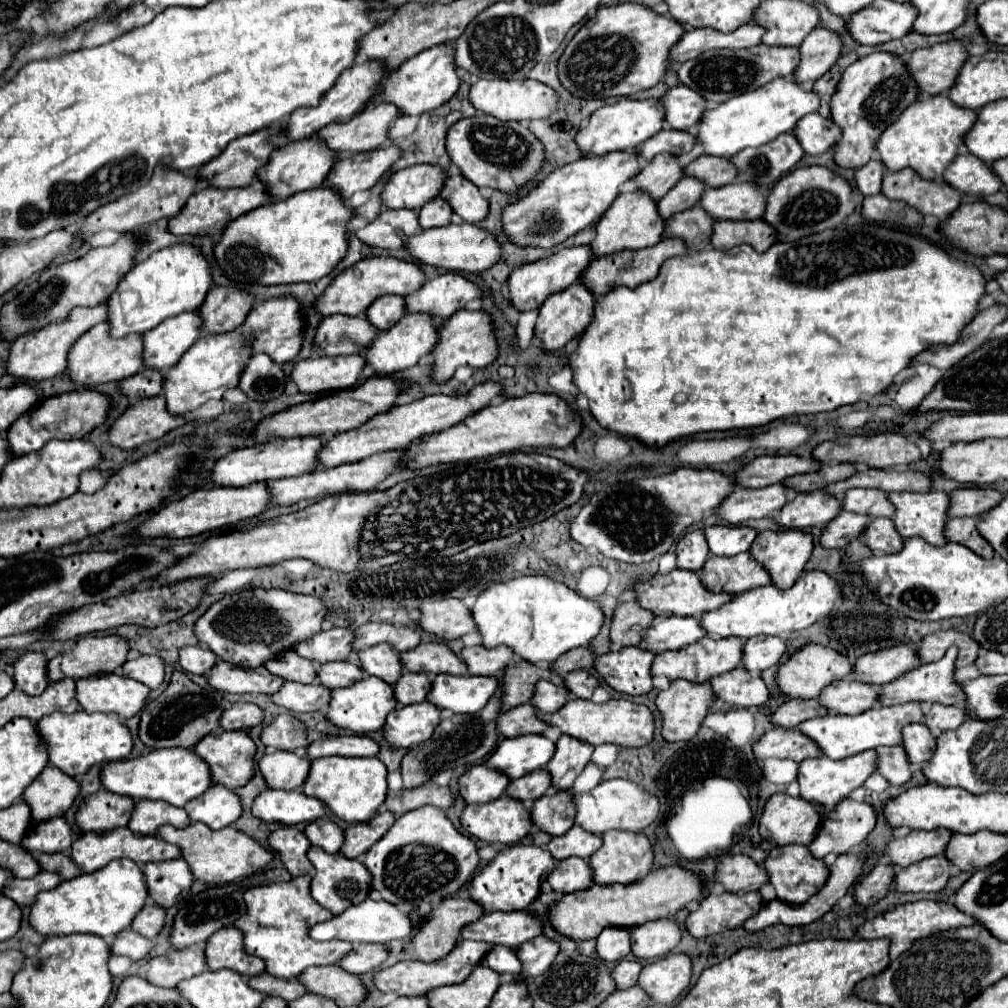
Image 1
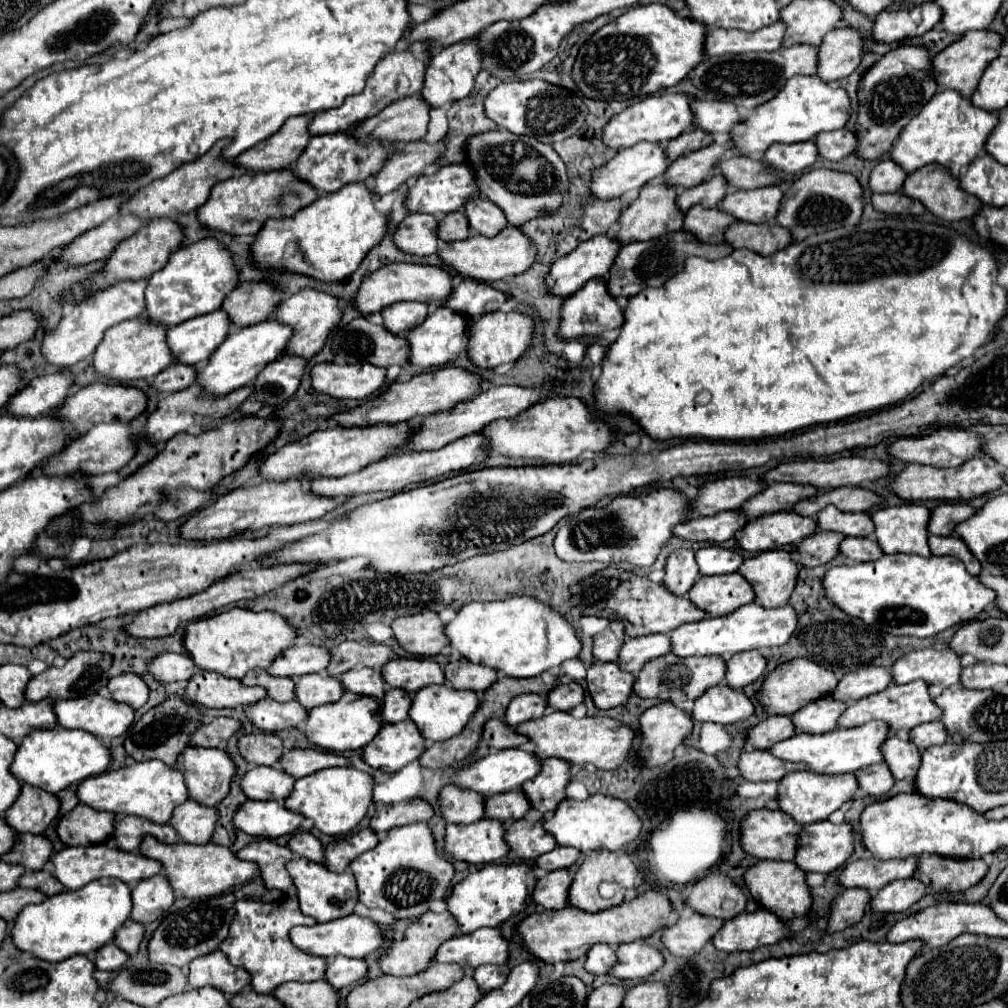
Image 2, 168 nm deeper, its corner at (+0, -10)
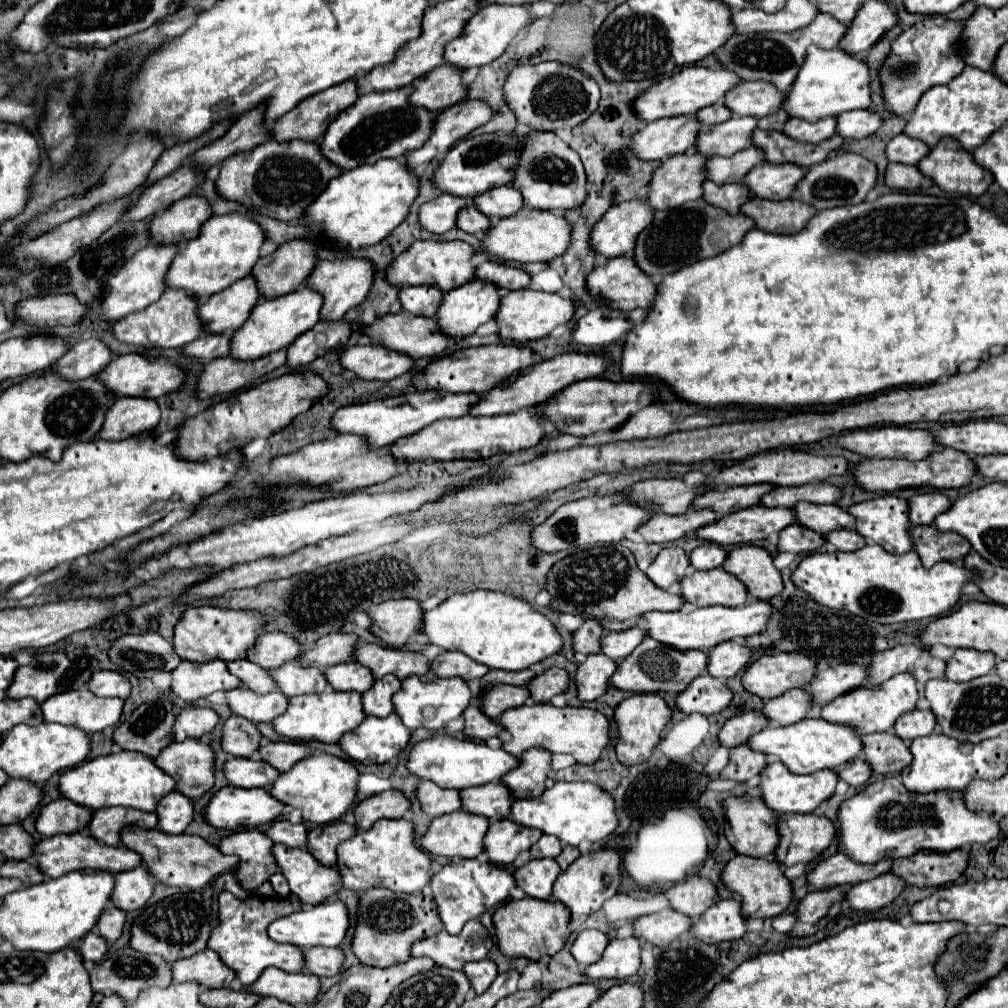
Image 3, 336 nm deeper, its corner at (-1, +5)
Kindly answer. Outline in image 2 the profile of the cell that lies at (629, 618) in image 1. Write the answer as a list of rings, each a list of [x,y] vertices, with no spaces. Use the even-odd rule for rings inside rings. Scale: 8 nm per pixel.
[[[613,619],[609,627],[593,637],[593,655],[601,661],[617,661],[619,647],[625,641],[625,623]]]

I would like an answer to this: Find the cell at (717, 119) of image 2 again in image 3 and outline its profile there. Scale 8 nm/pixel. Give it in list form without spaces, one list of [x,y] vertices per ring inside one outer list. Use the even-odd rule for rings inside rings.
[[[740,82],[726,94],[726,106],[734,114],[762,118],[780,110],[784,98],[786,94],[778,92],[778,88],[774,88],[774,84],[770,82]]]

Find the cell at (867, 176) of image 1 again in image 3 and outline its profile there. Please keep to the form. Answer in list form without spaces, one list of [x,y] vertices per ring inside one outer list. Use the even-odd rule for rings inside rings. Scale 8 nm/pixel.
[[[906,134],[894,136],[886,146],[888,160],[902,164],[918,164],[928,152],[930,152],[928,144],[922,144],[920,140],[914,140]]]

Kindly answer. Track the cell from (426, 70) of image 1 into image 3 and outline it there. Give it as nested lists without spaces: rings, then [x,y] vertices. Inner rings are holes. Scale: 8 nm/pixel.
[[[486,4],[480,8],[480,12],[466,24],[462,34],[454,38],[444,52],[444,60],[452,66],[458,66],[462,70],[468,70],[472,66],[484,66],[496,60],[506,46],[512,42],[512,38],[530,24],[530,4],[524,6],[510,6],[510,4]]]

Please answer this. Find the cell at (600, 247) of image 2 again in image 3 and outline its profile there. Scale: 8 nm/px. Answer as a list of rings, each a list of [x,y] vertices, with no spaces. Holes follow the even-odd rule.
[[[630,200],[626,204],[614,204],[606,216],[592,230],[592,244],[598,254],[608,258],[632,256],[634,240],[638,232],[650,224],[654,208],[648,200]]]

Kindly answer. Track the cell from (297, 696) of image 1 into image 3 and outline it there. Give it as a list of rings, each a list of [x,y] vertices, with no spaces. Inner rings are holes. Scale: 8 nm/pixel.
[[[234,688],[226,692],[228,706],[232,714],[242,716],[252,722],[270,722],[282,712],[286,712],[288,698],[282,692],[268,692],[268,694],[256,694],[248,688]]]

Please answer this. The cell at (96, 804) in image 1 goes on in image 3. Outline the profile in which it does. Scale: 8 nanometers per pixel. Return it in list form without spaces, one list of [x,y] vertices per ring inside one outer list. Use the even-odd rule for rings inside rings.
[[[58,798],[40,810],[36,818],[36,830],[42,836],[80,832],[88,826],[90,816],[92,816],[92,810],[82,808],[66,798]]]

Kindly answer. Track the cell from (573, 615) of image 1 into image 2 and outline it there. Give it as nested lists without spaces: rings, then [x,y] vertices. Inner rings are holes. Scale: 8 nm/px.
[[[513,595],[503,601],[473,601],[445,627],[445,635],[469,661],[493,667],[509,677],[541,675],[567,659],[575,659],[583,647],[575,627],[555,607],[529,595]]]

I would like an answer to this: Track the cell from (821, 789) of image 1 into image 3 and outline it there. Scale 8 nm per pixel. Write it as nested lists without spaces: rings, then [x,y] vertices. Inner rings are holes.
[[[778,760],[768,762],[766,768],[760,774],[760,790],[762,790],[762,800],[764,804],[774,810],[774,812],[796,812],[796,814],[810,814],[814,812],[824,800],[828,800],[834,794],[838,776],[832,770],[818,770],[814,774],[798,776],[788,772],[784,764]]]

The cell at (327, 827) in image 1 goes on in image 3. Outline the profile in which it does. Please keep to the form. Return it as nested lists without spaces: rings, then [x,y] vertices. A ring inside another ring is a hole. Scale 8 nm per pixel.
[[[278,820],[266,830],[266,836],[270,836],[274,844],[284,844],[290,848],[304,848],[308,830],[304,828],[304,824],[292,824],[288,820]]]

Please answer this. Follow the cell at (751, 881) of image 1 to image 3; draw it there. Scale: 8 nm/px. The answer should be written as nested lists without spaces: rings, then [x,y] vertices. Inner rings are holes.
[[[690,876],[688,880],[674,884],[666,898],[670,902],[670,908],[676,912],[682,912],[690,918],[698,918],[704,910],[708,910],[716,898],[716,888],[710,880],[700,876]]]

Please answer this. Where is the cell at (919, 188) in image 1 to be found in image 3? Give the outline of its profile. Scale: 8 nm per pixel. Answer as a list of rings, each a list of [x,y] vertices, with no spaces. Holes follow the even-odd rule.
[[[950,136],[942,138],[932,148],[932,152],[918,162],[918,168],[928,178],[932,178],[940,186],[940,190],[944,190],[944,192],[956,192],[960,196],[982,196],[990,188],[990,184],[994,182],[994,176],[990,176],[990,172],[986,172],[980,164],[976,164],[972,152],[966,152],[962,148],[962,144],[958,144],[958,140],[954,140]]]

